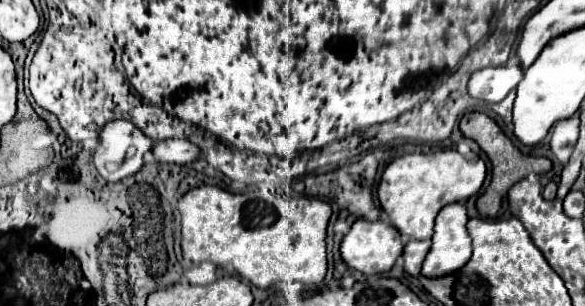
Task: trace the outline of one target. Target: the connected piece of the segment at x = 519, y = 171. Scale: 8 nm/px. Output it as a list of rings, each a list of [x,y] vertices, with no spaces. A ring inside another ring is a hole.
[[[472,111],[472,113],[466,113],[460,121],[460,131],[464,133],[464,137],[468,139],[474,139],[480,149],[488,155],[490,163],[492,163],[492,181],[488,185],[488,189],[478,197],[476,201],[476,209],[482,217],[490,217],[494,219],[502,207],[502,199],[506,197],[508,189],[520,181],[520,179],[526,179],[530,173],[546,173],[550,171],[552,167],[552,161],[548,157],[528,157],[528,155],[522,155],[518,151],[518,147],[502,133],[502,129],[496,125],[494,119],[490,119],[488,115],[484,113],[478,113],[478,111]]]

